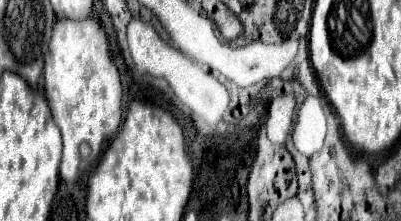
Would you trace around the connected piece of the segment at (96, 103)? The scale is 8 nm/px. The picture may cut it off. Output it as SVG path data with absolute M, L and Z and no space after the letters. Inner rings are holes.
M93 16L83 20L55 20L49 52L45 54L43 86L51 104L53 120L63 138L63 156L59 166L61 180L77 182L83 172L91 170L101 156L105 142L117 134L121 124L119 72L111 60L107 36ZM83 144L89 146L89 154L81 154Z

